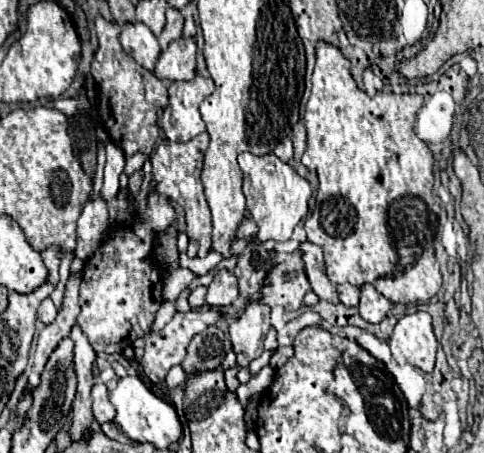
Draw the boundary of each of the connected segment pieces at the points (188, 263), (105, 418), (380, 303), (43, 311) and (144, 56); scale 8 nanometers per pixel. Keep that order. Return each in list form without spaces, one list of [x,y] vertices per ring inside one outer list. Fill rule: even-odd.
[[[210,252],[206,258],[198,258],[198,256],[196,258],[188,258],[186,254],[180,254],[180,266],[182,268],[190,268],[198,276],[206,274],[208,270],[212,270],[220,260],[222,260],[222,256],[214,254],[214,252]]]
[[[98,382],[92,388],[92,408],[94,408],[94,418],[104,424],[104,422],[114,422],[116,410],[108,400],[108,392],[106,392],[106,384]]]
[[[362,286],[360,292],[360,316],[370,322],[370,324],[378,324],[392,308],[392,302],[388,298],[384,298],[382,294],[378,294],[372,286]]]
[[[46,298],[40,306],[38,306],[38,318],[44,322],[44,324],[50,324],[54,320],[54,314],[56,314],[56,306],[50,298]]]
[[[142,22],[122,24],[120,44],[140,66],[144,66],[150,72],[154,70],[154,64],[160,56],[160,44],[146,24]]]

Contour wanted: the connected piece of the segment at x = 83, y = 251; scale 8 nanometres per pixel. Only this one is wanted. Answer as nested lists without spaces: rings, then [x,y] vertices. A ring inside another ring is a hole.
[[[98,194],[96,198],[86,200],[82,214],[78,218],[78,240],[76,240],[76,258],[84,260],[94,254],[94,250],[100,244],[102,232],[110,226],[108,218],[108,204],[106,200]]]

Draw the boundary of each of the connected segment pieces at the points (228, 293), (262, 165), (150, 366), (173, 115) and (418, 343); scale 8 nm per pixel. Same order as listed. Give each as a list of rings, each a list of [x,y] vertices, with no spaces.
[[[220,270],[214,276],[212,284],[208,286],[206,306],[212,306],[212,308],[230,306],[236,296],[238,296],[238,282],[236,282],[234,274],[228,270]]]
[[[250,152],[238,156],[240,170],[244,174],[244,196],[252,220],[258,224],[256,238],[286,242],[292,236],[292,230],[308,214],[308,202],[312,198],[312,186],[308,180],[300,178],[290,164],[280,162],[274,154],[254,156]]]
[[[190,310],[186,314],[180,314],[176,312],[176,316],[160,330],[160,332],[154,332],[146,338],[146,344],[144,344],[144,356],[140,360],[140,366],[144,370],[144,374],[156,384],[156,382],[162,382],[168,374],[168,370],[176,364],[180,364],[186,356],[186,348],[190,344],[190,340],[198,334],[198,332],[204,332],[208,326],[212,326],[216,320],[220,318],[220,312],[218,310],[206,310],[206,312],[200,312],[200,310]]]
[[[196,76],[194,80],[188,82],[172,82],[168,86],[170,102],[160,118],[160,126],[168,140],[190,142],[194,136],[206,130],[198,106],[212,92],[214,92],[212,78],[202,76]]]
[[[428,312],[402,316],[388,340],[392,358],[404,366],[414,364],[424,372],[434,370],[436,336],[432,332],[432,318]]]

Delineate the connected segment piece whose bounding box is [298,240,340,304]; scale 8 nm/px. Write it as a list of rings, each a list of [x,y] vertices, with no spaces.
[[[302,242],[300,248],[302,250],[302,262],[304,262],[304,272],[310,280],[310,286],[312,290],[316,292],[318,298],[322,300],[328,300],[328,302],[340,302],[338,300],[338,294],[336,294],[336,288],[330,284],[330,280],[326,278],[326,272],[324,272],[324,256],[322,256],[322,248],[312,244],[312,242]]]

